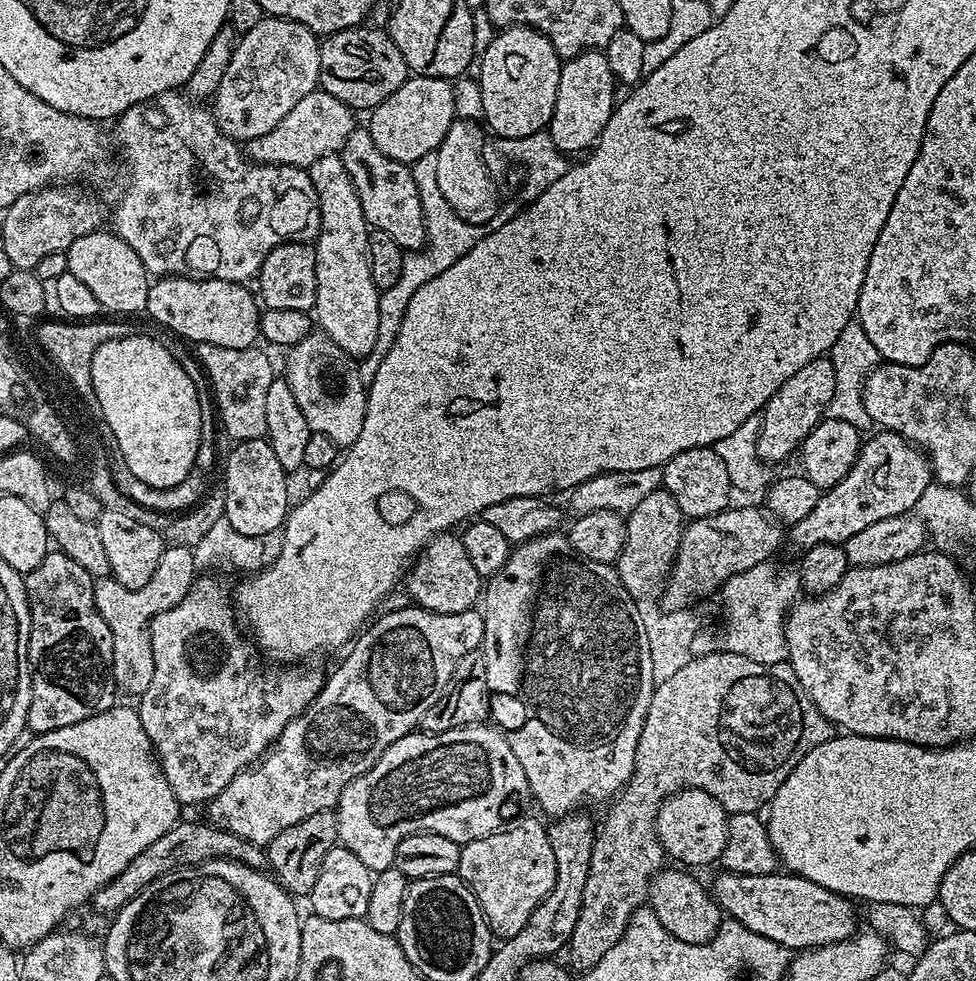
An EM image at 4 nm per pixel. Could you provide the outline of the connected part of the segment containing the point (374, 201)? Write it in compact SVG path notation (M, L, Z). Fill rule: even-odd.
M364 126L353 130L338 155L342 166L346 166L346 174L350 174L350 182L354 182L354 190L358 194L358 202L362 202L362 214L369 229L390 234L403 250L423 248L428 231L424 225L422 202L418 198L418 186L412 177L411 167L382 154L382 150L374 146L374 138Z

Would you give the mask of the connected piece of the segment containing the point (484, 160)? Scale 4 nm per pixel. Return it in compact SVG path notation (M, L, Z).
M459 117L435 151L438 188L454 212L467 224L487 225L486 222L497 217L502 206L500 176L508 162L487 135L489 133L479 121Z

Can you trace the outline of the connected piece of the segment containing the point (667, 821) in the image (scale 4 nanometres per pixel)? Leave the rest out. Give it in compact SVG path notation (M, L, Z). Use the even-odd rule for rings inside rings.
M683 788L664 800L656 809L656 833L660 845L677 865L712 864L724 855L728 841L729 813L706 790Z

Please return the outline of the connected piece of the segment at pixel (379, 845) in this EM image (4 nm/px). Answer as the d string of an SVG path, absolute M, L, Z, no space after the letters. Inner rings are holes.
M485 722L483 724L467 724L461 728L451 728L435 734L423 730L413 730L408 735L398 738L398 742L391 744L378 758L378 762L374 762L374 766L370 766L370 770L366 770L366 774L354 778L354 782L350 782L344 787L334 809L336 835L343 848L350 850L350 854L354 854L360 859L362 866L366 866L375 874L384 872L395 865L398 842L402 842L402 838L410 838L410 834L415 832L433 832L442 834L442 838L450 838L450 842L463 846L469 844L471 840L486 838L490 834L500 831L509 822L515 821L518 816L516 811L523 806L524 799L527 801L529 796L526 774L522 774L522 766L518 766L518 758L514 758L514 750L510 750L508 738L500 731L499 727Z

